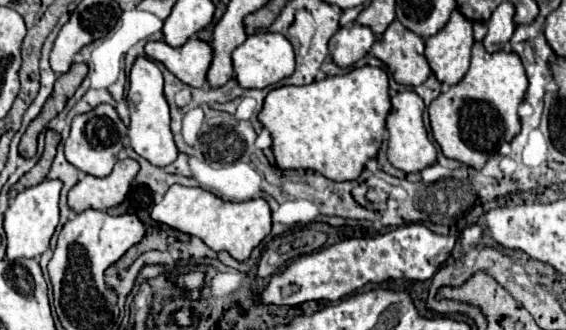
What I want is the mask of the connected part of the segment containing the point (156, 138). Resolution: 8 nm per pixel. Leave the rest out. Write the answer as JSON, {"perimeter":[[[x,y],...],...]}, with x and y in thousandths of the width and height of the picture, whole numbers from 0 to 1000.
{"perimeter":[[[240,173],[230,215],[230,270],[223,288],[223,318],[230,330],[226,415],[230,415],[230,445],[276,506],[300,500],[314,470],[300,397],[300,336],[286,264],[290,264],[290,239],[276,191],[265,185],[261,173]]]}

